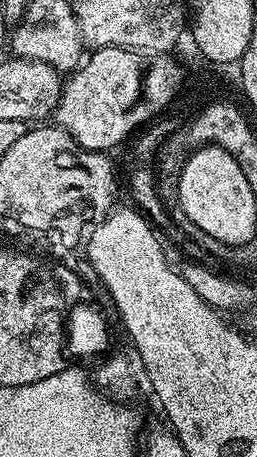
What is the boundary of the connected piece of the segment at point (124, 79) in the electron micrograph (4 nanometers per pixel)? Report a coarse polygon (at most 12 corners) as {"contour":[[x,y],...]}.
{"contour":[[93,50],[63,84],[55,122],[110,151],[171,103],[169,54]]}

